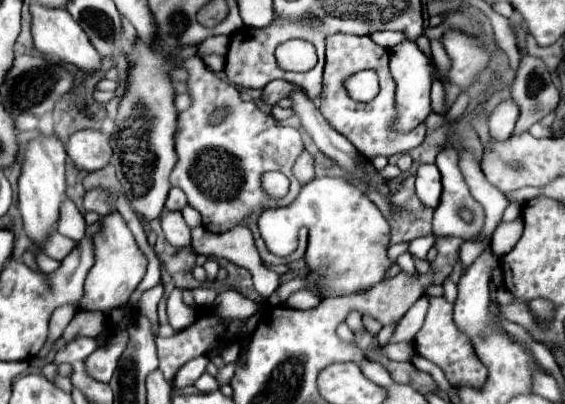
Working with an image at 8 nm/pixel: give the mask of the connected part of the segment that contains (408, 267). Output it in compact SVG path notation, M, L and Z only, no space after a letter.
M406 252L406 254L402 254L402 256L398 256L396 264L400 266L400 272L404 272L404 274L410 274L410 276L414 276L414 274L416 274L414 260L412 260L412 256L410 256L408 252Z

